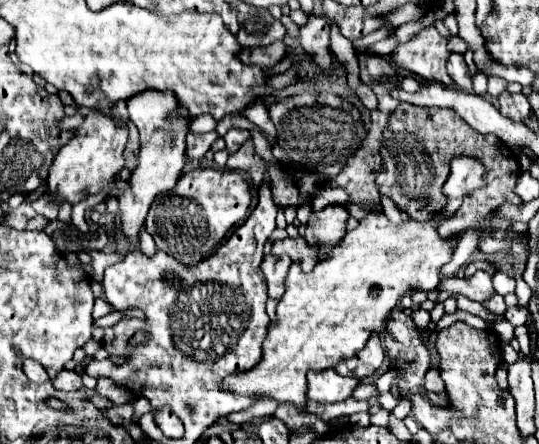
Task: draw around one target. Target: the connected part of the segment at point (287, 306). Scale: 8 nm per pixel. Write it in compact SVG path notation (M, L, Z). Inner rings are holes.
M370 212L356 230L352 232L346 232L346 236L322 258L316 260L316 266L312 272L302 272L300 268L300 262L292 262L290 266L290 272L288 272L288 278L286 278L286 292L284 296L280 298L278 302L278 308L276 308L276 322L270 324L270 332L266 334L266 344L262 346L262 362L258 362L254 368L250 368L250 372L238 372L238 376L226 376L226 380L222 380L222 388L230 388L230 392L234 394L242 394L242 396L258 396L258 398L272 398L280 404L292 404L296 406L300 412L308 412L306 410L306 372L314 366L322 366L322 368L334 368L340 360L348 360L352 358L358 350L364 348L364 344L368 342L370 334L382 334L384 332L384 324L386 324L386 318L388 314L396 308L396 304L400 302L400 298L404 294L410 294L414 290L422 290L422 292L430 292L430 290L436 290L438 282L440 282L440 268L452 258L452 250L456 246L456 238L452 240L442 240L436 232L436 228L432 224L420 224L420 222L406 222L402 226L392 226L388 222L388 218L384 214L376 214L376 212Z

